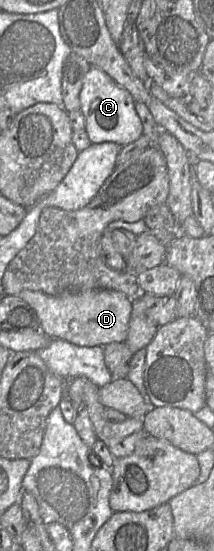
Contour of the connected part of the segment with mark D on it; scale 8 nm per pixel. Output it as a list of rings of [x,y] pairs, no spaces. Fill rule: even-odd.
[[[94,289],[48,295],[41,291],[23,290],[17,296],[34,309],[40,330],[52,339],[85,347],[105,347],[110,343],[125,342],[127,339],[133,299],[119,291]]]

